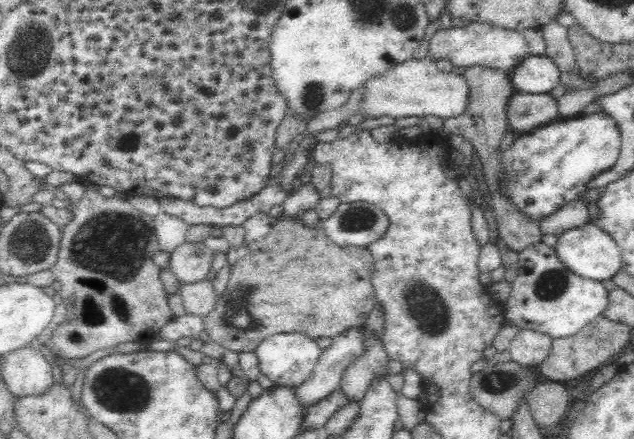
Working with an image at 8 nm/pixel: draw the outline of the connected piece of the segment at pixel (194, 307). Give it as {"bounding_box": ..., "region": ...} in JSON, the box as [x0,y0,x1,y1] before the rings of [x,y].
{"bounding_box":[179,278,219,317],"region":[[[206,278],[194,283],[181,282],[179,294],[186,311],[192,315],[204,317],[215,305],[219,296],[212,282]]]}

